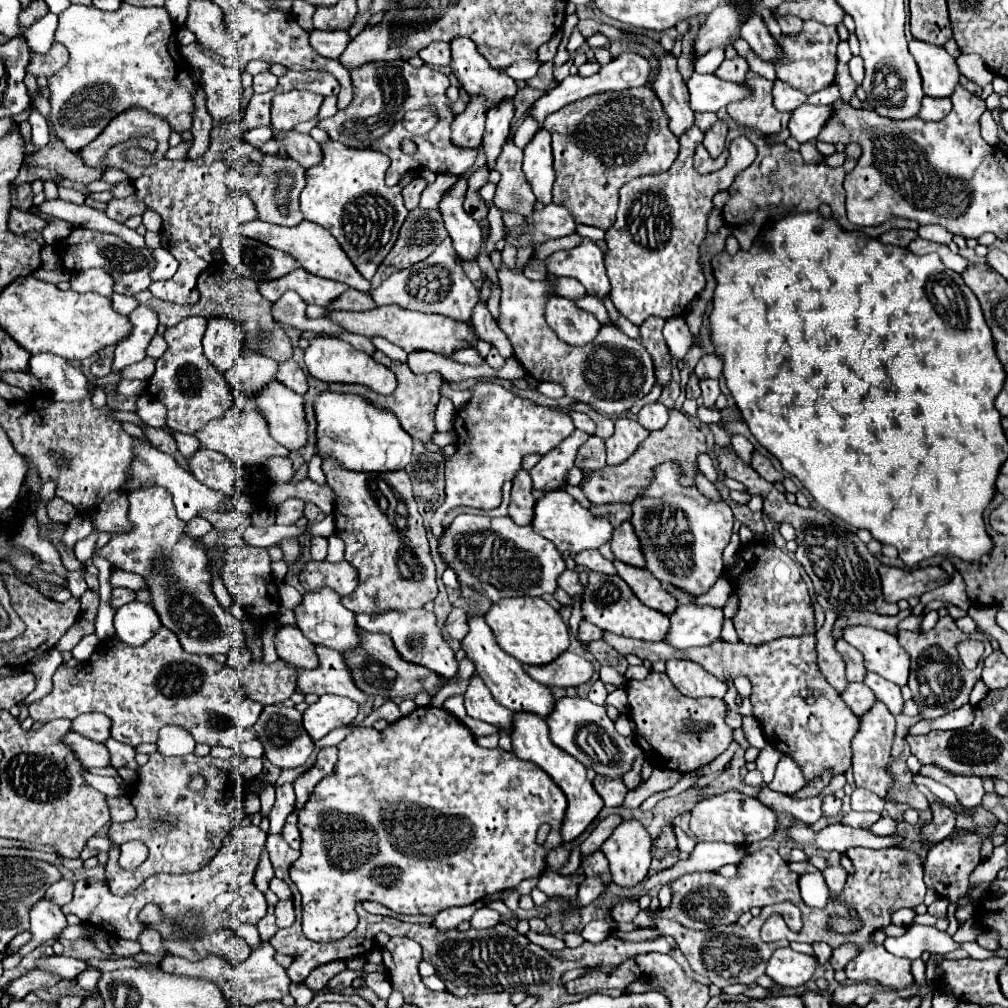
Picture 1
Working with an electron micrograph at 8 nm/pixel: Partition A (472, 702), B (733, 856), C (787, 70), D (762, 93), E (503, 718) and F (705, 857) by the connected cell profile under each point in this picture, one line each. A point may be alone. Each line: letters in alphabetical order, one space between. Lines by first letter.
A E
B F
C
D

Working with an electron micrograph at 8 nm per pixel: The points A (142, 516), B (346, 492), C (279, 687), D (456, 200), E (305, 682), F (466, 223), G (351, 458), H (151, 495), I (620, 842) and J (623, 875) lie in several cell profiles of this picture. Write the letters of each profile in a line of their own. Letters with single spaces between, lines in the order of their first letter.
A H
B
C
D F
E
G
I J

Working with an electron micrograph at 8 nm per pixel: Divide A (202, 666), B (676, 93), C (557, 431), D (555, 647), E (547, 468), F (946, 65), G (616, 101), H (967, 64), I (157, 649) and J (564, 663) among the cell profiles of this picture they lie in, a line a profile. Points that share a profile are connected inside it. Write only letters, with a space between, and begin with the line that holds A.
A I
B
C
D
E
F
G
H
J

